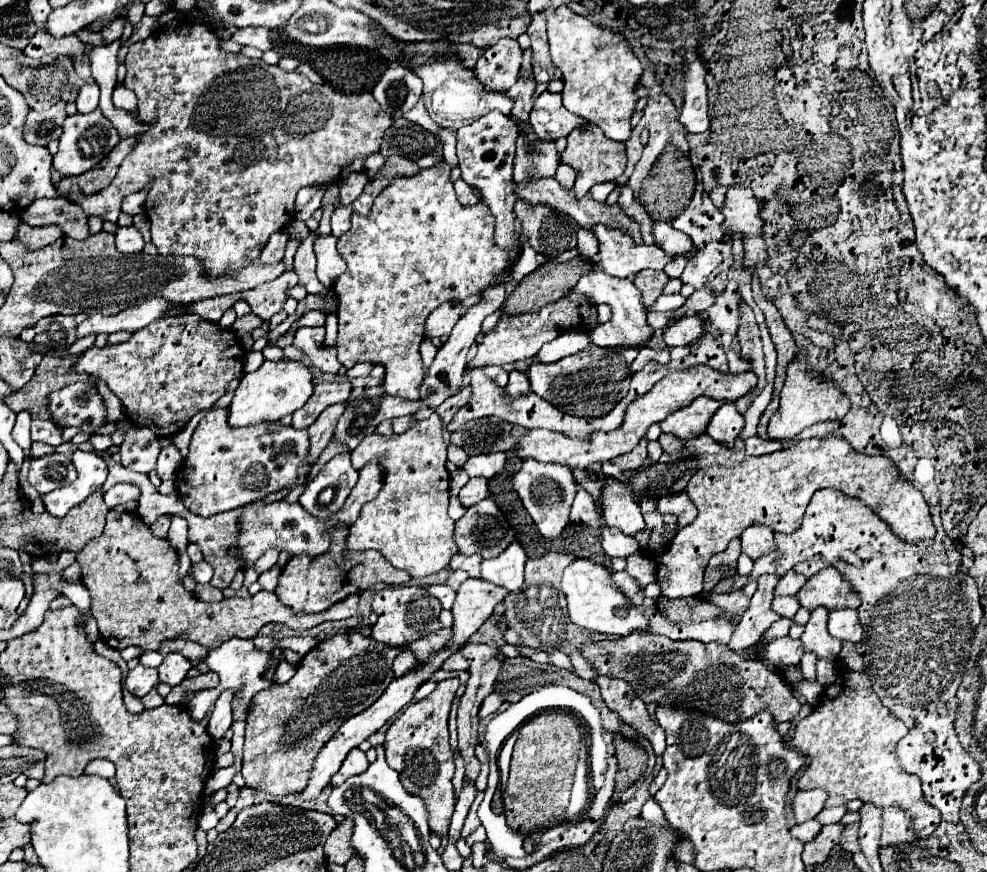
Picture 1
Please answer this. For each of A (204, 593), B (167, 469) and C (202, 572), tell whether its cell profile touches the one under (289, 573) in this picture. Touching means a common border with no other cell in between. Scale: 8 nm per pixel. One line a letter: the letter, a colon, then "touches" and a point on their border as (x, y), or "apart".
A: apart
B: apart
C: apart

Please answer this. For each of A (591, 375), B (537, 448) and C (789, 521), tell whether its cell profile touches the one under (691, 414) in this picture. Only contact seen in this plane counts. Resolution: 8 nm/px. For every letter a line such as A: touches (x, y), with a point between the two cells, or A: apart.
A: apart
B: touches (690, 403)
C: touches (680, 439)

